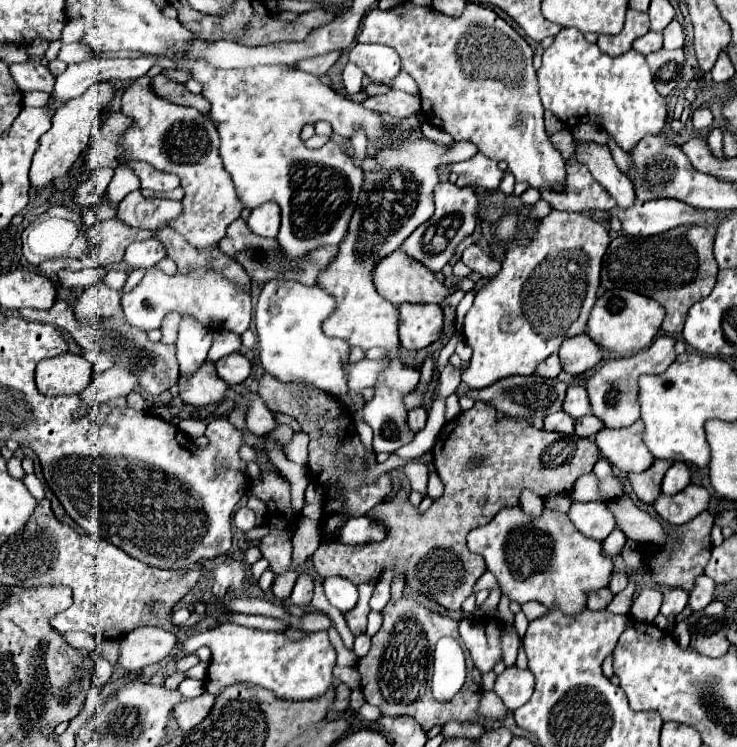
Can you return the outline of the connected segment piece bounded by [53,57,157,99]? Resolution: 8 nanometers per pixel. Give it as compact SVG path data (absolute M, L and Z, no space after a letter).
M157 57L137 59L89 59L69 65L57 79L53 95L59 99L73 99L83 95L91 85L111 79L137 79L143 77Z

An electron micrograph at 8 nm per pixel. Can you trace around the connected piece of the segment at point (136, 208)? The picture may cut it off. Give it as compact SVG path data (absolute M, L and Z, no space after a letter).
M141 191L129 193L117 205L117 219L129 227L157 231L163 223L175 219L181 213L181 201L171 199L145 199Z

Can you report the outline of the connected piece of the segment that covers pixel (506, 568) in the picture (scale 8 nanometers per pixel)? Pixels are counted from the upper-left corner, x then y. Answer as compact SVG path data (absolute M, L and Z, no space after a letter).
M507 507L491 523L473 529L467 545L469 551L485 557L487 569L495 575L509 601L521 605L539 601L567 615L581 613L587 607L587 595L607 587L613 573L613 561L611 557L603 557L601 543L583 537L571 525L567 513L549 507L537 519L525 515L521 507Z

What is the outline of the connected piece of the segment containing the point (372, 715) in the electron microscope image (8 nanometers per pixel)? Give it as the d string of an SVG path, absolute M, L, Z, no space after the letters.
M366 702L360 707L358 714L362 717L362 719L369 722L377 722L382 716L382 713L378 707L371 706Z

